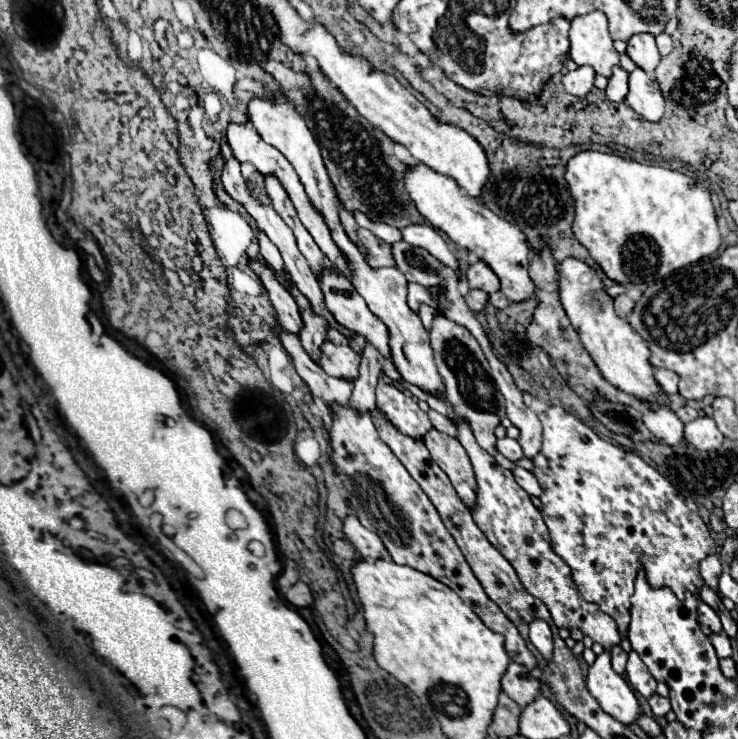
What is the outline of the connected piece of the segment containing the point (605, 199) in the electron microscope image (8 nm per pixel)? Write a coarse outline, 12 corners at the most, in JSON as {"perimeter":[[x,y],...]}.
{"perimeter":[[586,150],[574,236],[618,284],[716,254],[710,190]]}

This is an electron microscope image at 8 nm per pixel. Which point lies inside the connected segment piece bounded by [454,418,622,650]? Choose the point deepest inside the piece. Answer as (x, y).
(503, 511)

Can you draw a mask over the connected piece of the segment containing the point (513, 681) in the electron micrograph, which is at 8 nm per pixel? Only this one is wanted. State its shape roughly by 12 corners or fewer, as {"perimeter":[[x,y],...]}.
{"perimeter":[[512,662],[502,678],[502,690],[528,706],[540,696],[542,682]]}

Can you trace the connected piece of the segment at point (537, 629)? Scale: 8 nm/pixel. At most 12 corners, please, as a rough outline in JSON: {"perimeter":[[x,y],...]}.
{"perimeter":[[548,622],[530,624],[530,642],[544,658],[552,656]]}

